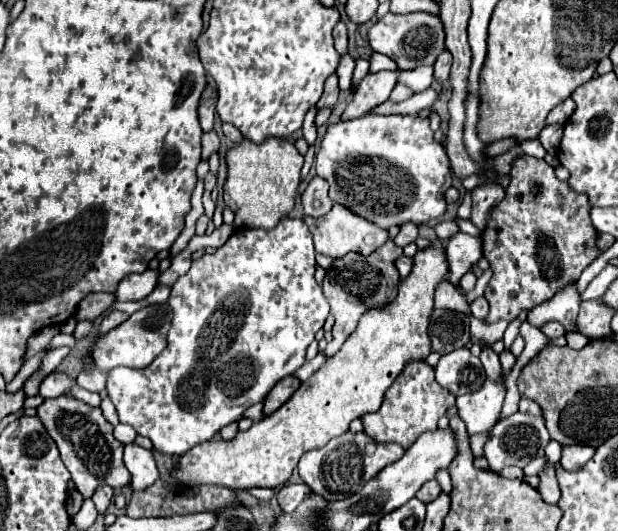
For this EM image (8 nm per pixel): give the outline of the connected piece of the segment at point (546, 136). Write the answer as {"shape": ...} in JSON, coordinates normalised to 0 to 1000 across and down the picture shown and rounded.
{"shape":[[[887,235],[874,250],[874,269],[890,292],[900,292],[903,273],[906,273],[906,258],[909,258],[909,235]]]}

